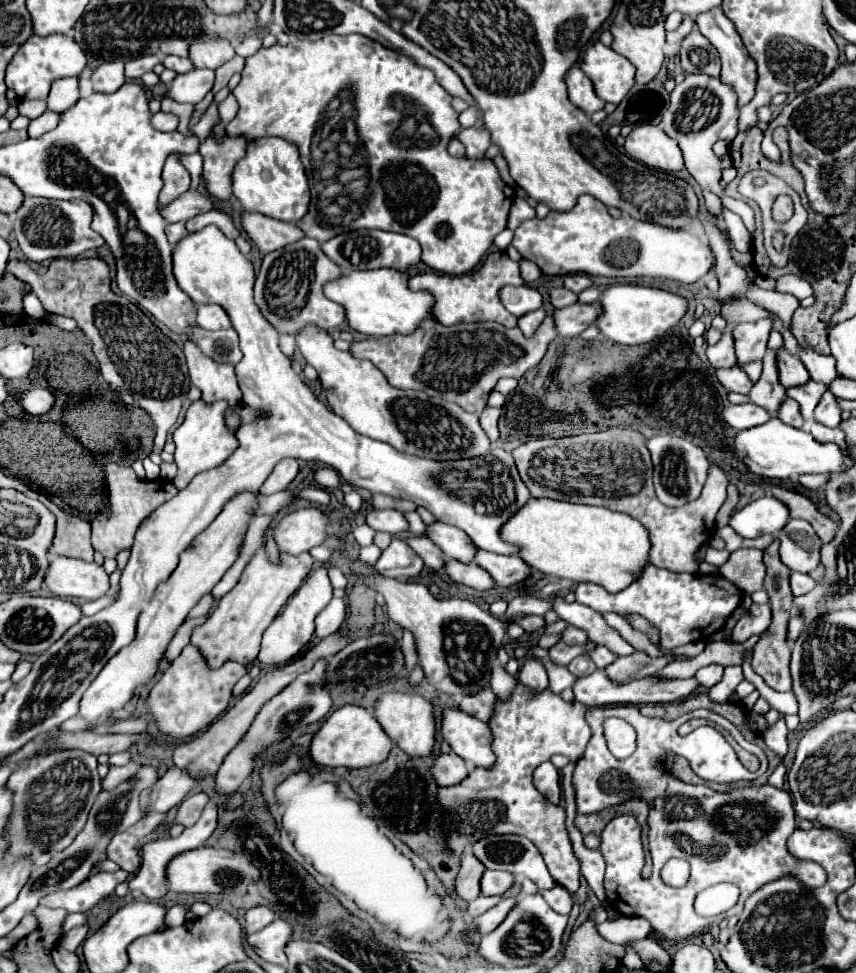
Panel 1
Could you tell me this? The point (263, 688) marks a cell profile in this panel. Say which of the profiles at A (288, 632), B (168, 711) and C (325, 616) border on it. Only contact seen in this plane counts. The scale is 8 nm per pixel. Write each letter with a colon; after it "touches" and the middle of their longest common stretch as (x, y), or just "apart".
A: touches (284, 663)
B: touches (207, 726)
C: touches (331, 633)

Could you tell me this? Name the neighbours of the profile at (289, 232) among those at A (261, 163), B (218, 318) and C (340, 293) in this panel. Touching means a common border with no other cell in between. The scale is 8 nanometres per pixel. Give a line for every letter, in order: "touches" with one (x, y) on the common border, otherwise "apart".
A: touches (268, 216)
B: apart
C: apart

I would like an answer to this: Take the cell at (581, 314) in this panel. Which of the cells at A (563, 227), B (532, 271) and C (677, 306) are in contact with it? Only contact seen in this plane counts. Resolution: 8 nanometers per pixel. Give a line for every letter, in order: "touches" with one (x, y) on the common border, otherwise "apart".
A: apart
B: apart
C: touches (601, 312)

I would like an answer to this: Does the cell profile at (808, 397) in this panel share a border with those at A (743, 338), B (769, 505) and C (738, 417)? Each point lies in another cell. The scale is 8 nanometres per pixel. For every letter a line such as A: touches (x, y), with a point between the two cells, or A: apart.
A: apart
B: apart
C: apart

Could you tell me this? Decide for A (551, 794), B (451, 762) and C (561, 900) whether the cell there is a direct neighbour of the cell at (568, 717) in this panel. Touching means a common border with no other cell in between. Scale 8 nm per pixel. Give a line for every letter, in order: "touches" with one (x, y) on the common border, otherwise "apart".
A: touches (537, 788)
B: touches (458, 783)
C: touches (565, 888)

